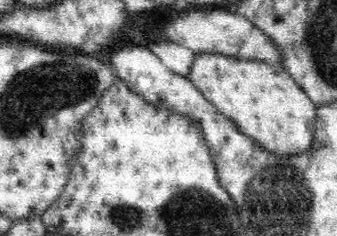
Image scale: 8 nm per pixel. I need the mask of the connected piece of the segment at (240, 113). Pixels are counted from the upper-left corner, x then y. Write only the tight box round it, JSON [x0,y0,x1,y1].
[188,53,315,156]

